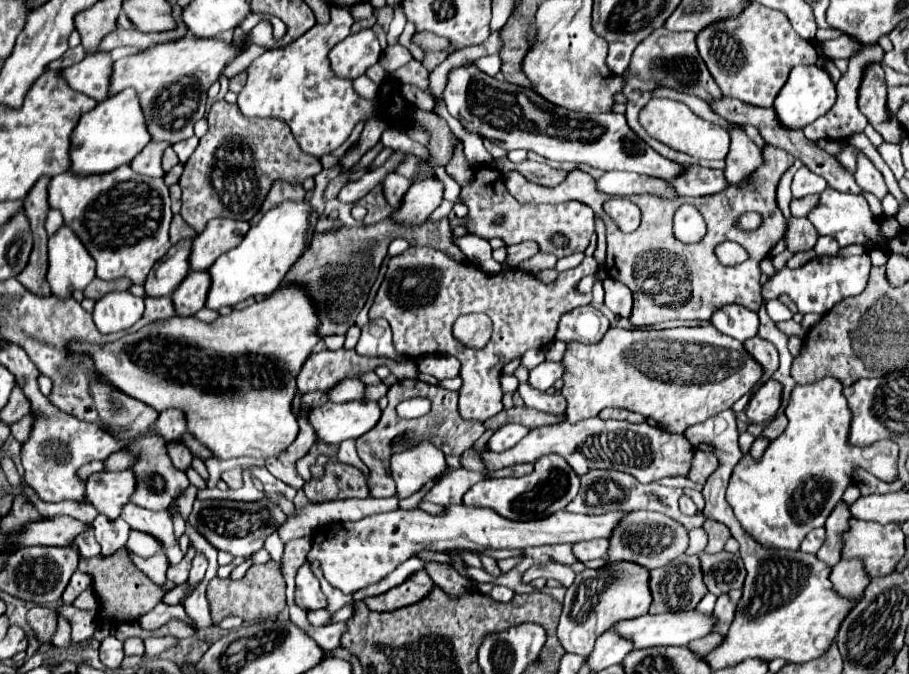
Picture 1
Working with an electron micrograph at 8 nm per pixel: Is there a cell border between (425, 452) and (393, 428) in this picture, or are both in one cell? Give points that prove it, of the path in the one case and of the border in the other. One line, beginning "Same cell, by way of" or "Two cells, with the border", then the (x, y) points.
Two cells, with the border (396, 494), (396, 483), (390, 468), (390, 460), (395, 453), (412, 449), (415, 445), (428, 441), (436, 445), (437, 449), (440, 449), (446, 457)

